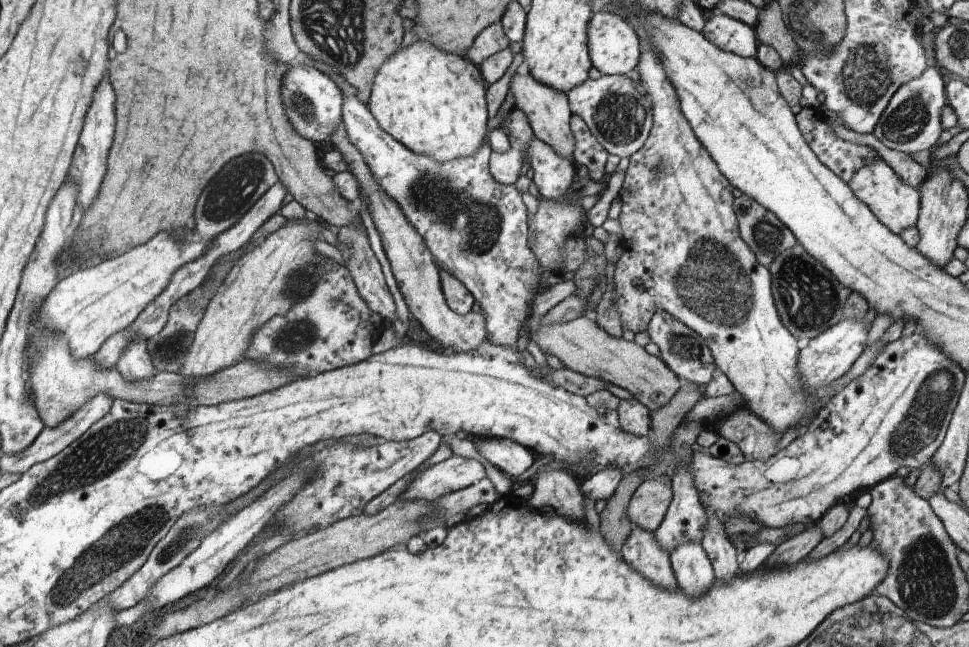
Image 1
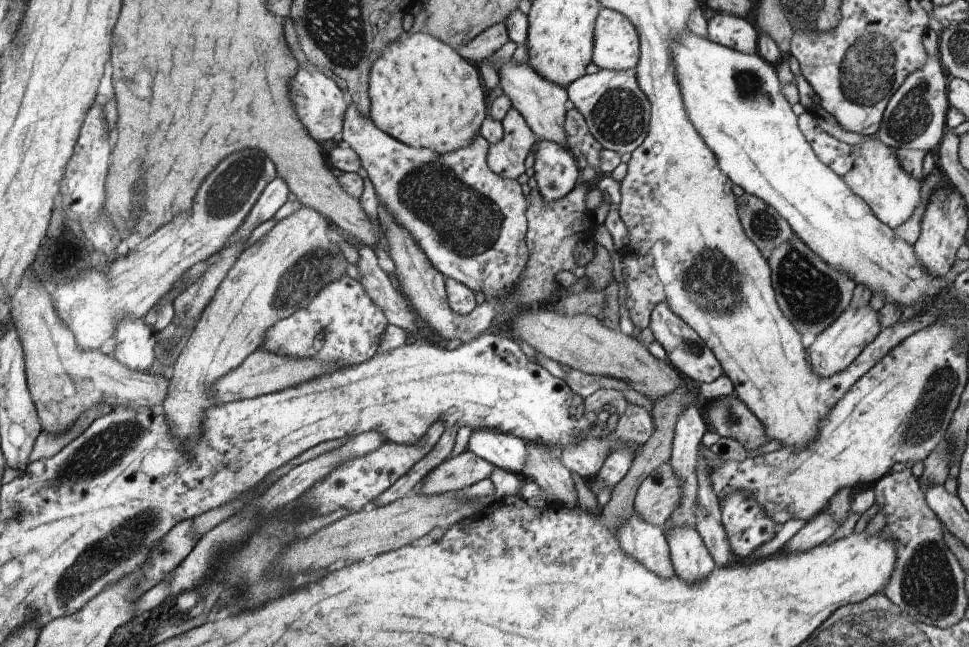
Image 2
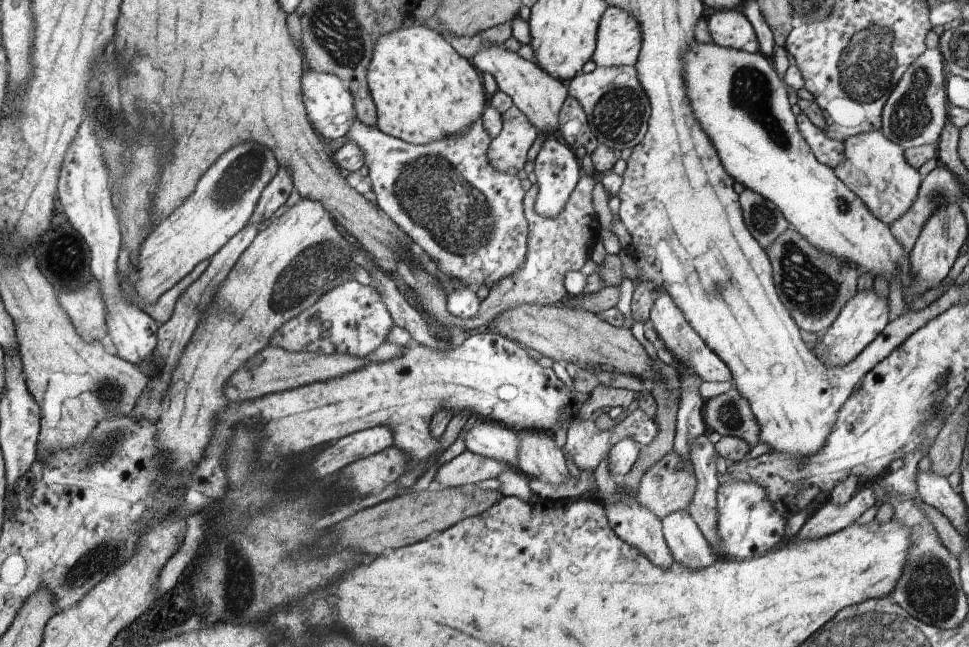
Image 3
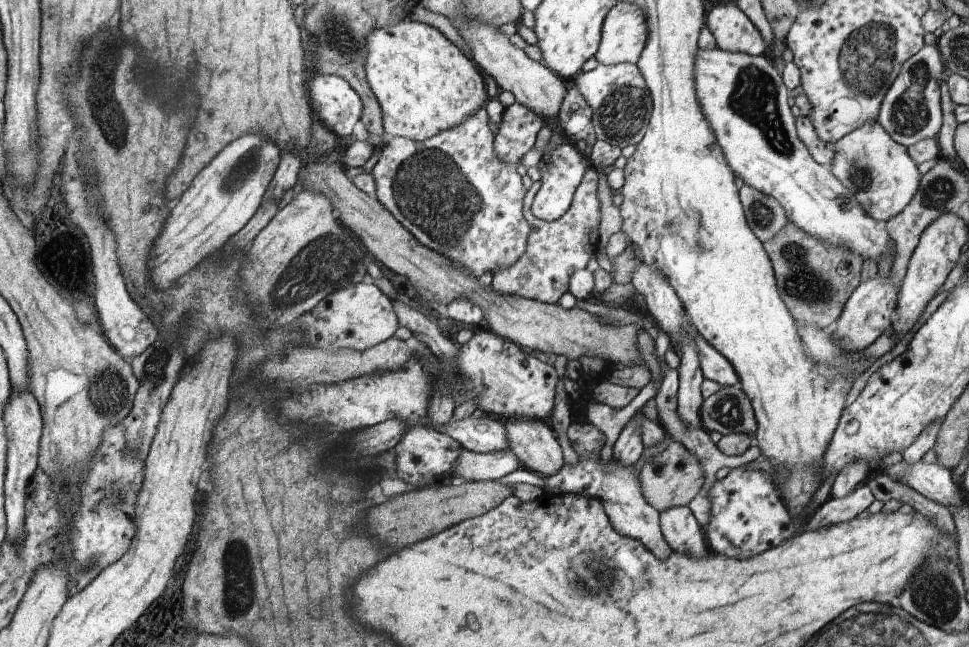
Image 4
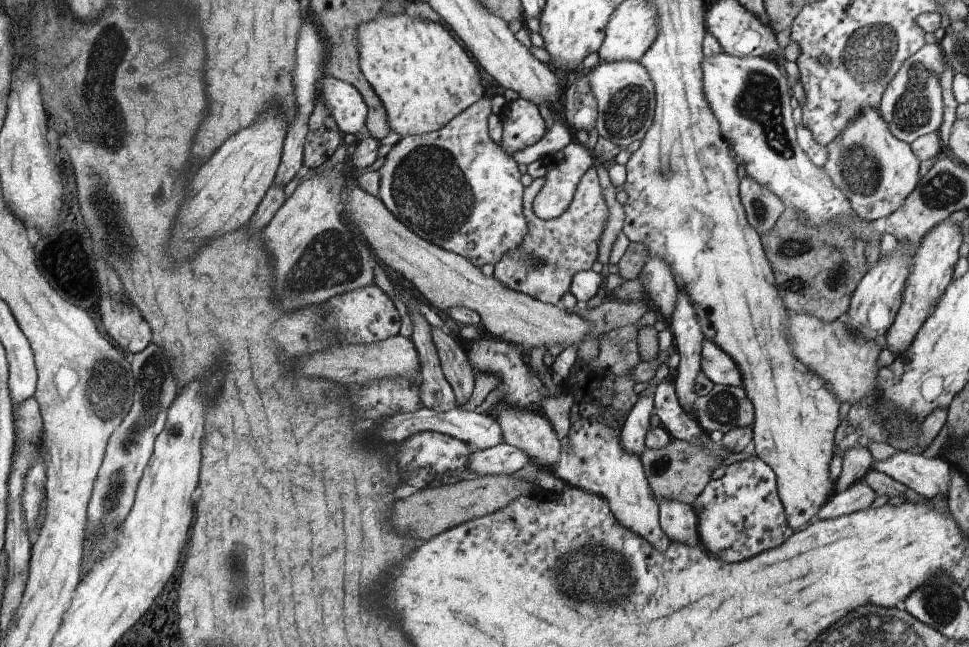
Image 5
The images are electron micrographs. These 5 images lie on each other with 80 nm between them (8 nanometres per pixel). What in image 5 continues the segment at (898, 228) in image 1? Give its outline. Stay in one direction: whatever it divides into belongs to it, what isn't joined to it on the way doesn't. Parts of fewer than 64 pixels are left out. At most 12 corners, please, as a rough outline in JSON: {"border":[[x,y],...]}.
{"border":[[877,110],[830,144],[823,169],[866,222],[900,208],[921,162]]}

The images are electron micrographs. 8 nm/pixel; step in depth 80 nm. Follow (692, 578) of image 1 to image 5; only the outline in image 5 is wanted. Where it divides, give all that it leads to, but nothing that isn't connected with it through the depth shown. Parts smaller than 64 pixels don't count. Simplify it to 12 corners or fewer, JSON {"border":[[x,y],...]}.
{"border":[[664,501],[659,521],[671,542],[702,548],[691,505]]}

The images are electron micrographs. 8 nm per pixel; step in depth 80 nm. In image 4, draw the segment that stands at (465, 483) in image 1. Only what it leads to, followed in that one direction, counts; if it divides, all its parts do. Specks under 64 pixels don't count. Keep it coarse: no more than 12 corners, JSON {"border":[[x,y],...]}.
{"border":[[462,449],[460,482],[494,481],[520,466],[512,450]]}

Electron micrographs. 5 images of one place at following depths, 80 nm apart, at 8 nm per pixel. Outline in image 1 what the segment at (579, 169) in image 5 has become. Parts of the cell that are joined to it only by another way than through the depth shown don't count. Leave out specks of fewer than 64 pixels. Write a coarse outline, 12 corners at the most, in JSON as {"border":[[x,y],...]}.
{"border":[[535,136],[525,148],[548,200],[565,197],[578,166]]}

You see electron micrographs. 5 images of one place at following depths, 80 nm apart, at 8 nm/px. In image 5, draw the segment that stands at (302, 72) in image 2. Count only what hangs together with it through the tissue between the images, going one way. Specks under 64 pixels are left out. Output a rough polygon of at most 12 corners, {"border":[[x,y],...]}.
{"border":[[324,77],[320,94],[342,135],[356,134],[368,107],[355,86]]}

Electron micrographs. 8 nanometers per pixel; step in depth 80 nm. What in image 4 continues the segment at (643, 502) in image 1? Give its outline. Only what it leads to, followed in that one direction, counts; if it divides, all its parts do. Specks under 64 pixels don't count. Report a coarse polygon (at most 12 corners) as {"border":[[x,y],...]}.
{"border":[[673,440],[644,463],[639,479],[658,513],[688,507],[702,468]]}

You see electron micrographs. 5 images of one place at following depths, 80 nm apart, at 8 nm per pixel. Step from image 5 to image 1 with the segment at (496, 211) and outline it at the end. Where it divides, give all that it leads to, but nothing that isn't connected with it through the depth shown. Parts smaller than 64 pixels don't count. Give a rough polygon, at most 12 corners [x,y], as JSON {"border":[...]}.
{"border":[[343,98],[349,139],[517,350],[543,275],[485,140],[436,162]]}

